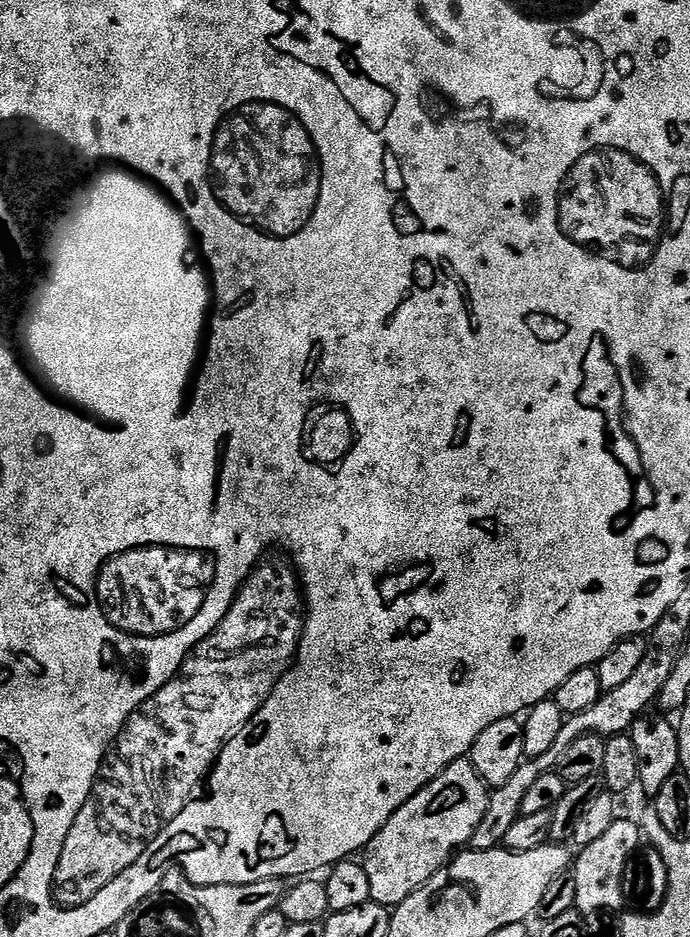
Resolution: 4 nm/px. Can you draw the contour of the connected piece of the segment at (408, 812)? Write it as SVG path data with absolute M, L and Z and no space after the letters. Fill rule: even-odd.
M468 758L454 761L418 794L414 794L414 798L402 805L392 815L390 822L386 822L382 830L378 830L378 834L369 842L363 853L362 863L370 878L372 900L385 906L395 906L410 898L414 890L418 890L429 878L438 874L441 868L457 855L458 850L471 841L474 830L478 830L478 822L482 822L482 814L486 814L489 795L488 785Z

